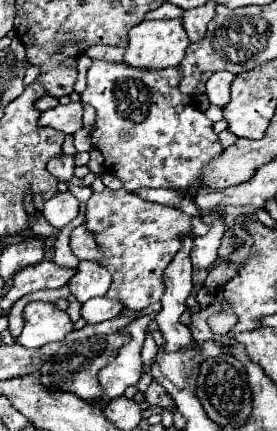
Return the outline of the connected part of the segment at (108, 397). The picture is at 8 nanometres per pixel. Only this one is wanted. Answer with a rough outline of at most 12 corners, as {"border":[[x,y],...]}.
{"border":[[154,315],[138,317],[122,333],[132,339],[98,373],[104,409],[142,377],[140,349]]}

